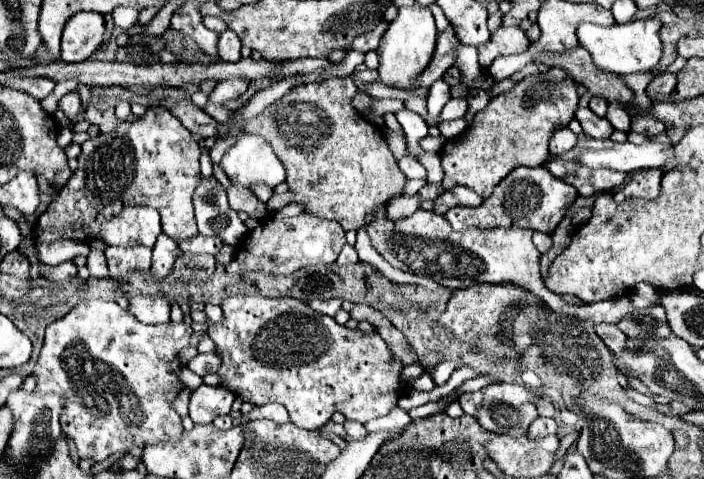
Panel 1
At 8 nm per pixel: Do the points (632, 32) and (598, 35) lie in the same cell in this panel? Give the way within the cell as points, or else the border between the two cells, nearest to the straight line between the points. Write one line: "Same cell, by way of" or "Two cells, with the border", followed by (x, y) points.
Same cell, by way of (615, 35)

